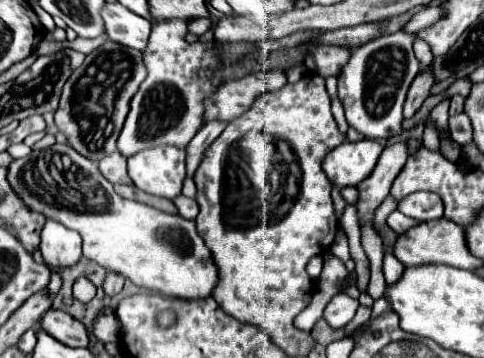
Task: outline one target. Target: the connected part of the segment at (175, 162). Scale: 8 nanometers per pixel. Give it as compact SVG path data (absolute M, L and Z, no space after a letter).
M172 145L144 149L128 159L128 175L140 191L174 199L186 177L186 153Z

